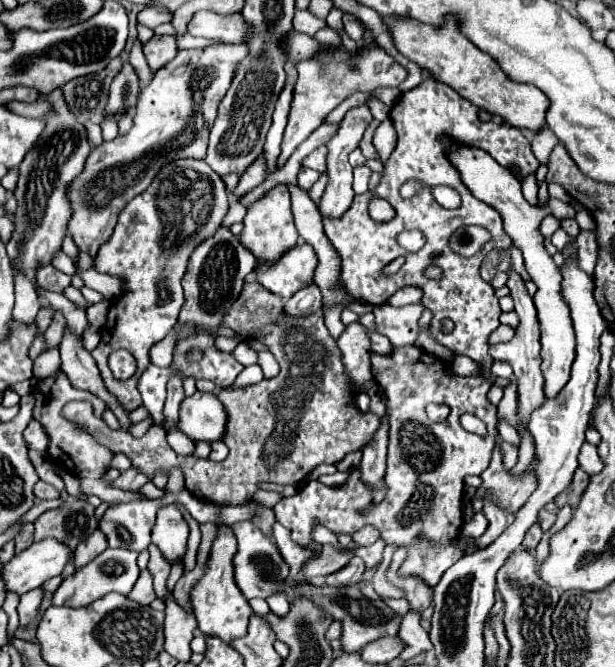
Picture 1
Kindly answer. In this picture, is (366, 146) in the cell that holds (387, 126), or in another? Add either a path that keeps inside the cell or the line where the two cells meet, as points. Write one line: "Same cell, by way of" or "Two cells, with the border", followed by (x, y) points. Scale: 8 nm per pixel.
Two cells, with the border (378, 159), (377, 151), (375, 149), (375, 146), (373, 145), (373, 137), (375, 135), (377, 127), (379, 127), (381, 122)

